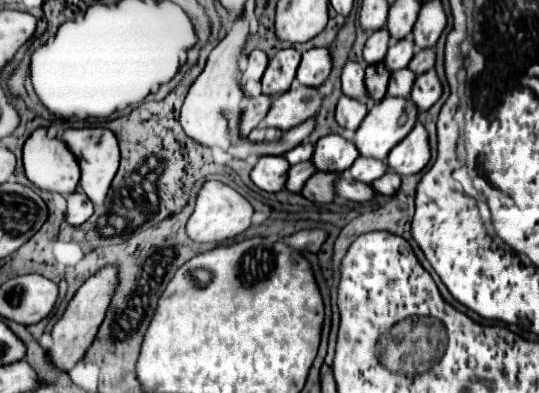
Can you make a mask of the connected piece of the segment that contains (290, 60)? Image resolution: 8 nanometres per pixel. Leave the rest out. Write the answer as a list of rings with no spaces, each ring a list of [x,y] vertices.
[[[296,48],[280,50],[268,64],[262,76],[262,92],[268,96],[284,94],[292,80],[296,78],[296,68],[300,64],[300,52]]]

